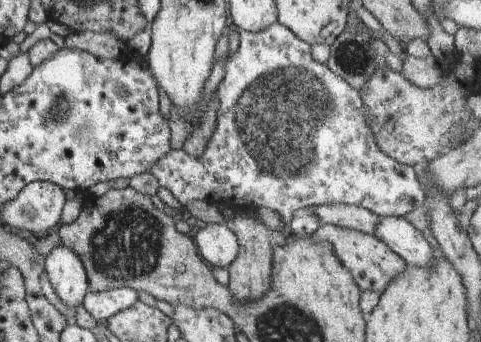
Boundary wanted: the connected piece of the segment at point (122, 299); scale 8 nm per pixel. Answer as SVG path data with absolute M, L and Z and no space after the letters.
M130 287L108 289L107 291L88 291L83 300L84 308L97 320L108 320L118 311L130 308L139 300L139 293Z

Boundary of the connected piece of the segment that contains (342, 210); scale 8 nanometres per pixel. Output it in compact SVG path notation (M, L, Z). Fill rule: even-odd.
M349 204L318 205L318 208L313 208L313 213L320 225L346 227L371 235L380 218L364 207Z

